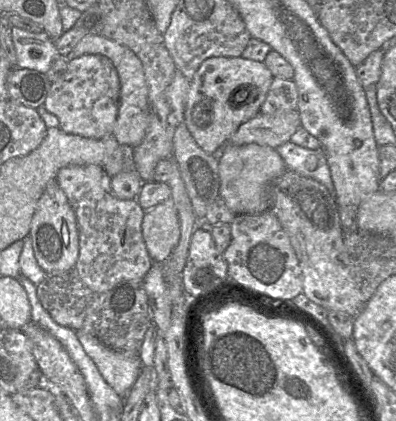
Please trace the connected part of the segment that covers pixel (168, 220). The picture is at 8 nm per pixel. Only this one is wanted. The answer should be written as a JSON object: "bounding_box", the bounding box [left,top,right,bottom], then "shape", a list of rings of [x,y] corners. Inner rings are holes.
{"bounding_box":[143,198,180,262],"shape":[[[172,198],[145,210],[143,238],[153,262],[164,262],[180,238],[178,214]]]}

